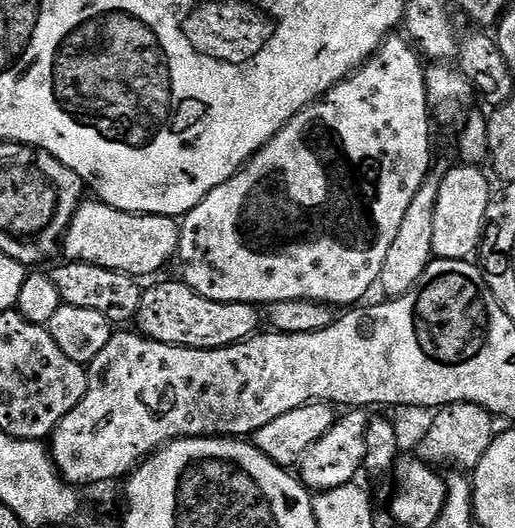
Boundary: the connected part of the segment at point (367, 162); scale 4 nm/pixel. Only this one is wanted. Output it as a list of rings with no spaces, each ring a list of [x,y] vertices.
[[[389,36],[378,47],[376,53],[360,67],[328,91],[319,102],[307,106],[298,116],[294,116],[256,155],[246,163],[239,172],[226,184],[218,184],[214,192],[210,192],[194,207],[190,213],[183,215],[180,232],[180,248],[178,262],[184,265],[183,281],[188,283],[198,296],[215,302],[251,302],[253,304],[271,304],[286,300],[314,300],[333,308],[352,308],[363,303],[364,298],[380,281],[382,264],[386,264],[386,252],[390,252],[390,244],[398,236],[398,228],[402,228],[402,220],[406,220],[406,208],[414,196],[418,196],[418,188],[430,176],[428,170],[432,166],[432,118],[433,111],[428,101],[428,75],[426,62],[414,49],[407,37]]]

